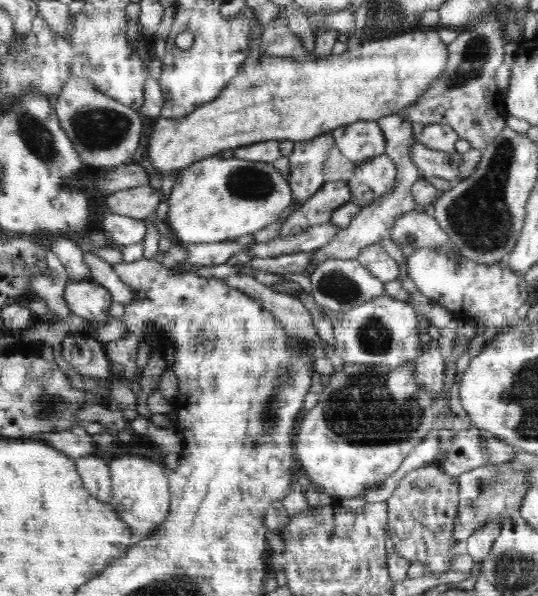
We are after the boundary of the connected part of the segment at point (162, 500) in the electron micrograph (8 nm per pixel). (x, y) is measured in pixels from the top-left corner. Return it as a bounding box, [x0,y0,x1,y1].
[109,455,171,542]

